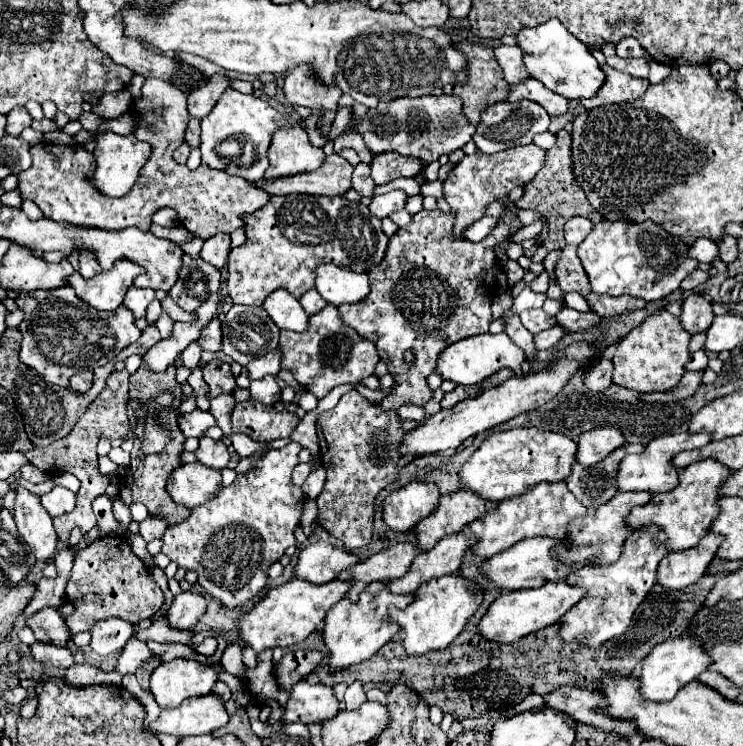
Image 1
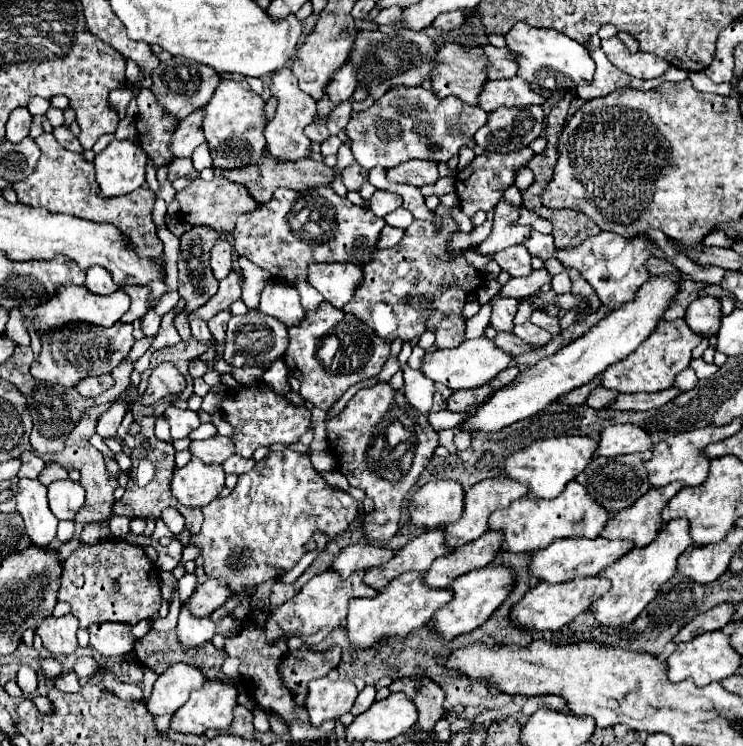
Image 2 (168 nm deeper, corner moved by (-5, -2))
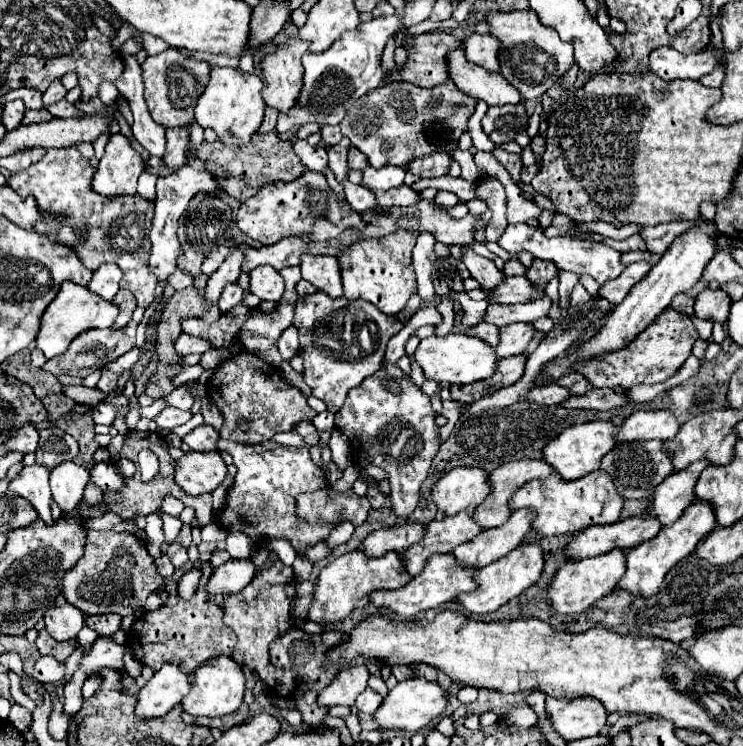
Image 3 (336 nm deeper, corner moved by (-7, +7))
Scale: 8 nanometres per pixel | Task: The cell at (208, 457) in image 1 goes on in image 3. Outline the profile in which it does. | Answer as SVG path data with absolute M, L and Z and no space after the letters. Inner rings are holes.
M199 425L191 433L183 437L191 451L215 451L215 443L219 441L219 433L211 425Z

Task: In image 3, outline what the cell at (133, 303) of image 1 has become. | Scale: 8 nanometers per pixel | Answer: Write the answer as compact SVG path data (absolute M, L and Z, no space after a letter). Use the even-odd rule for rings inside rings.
M121 289L117 295L115 295L115 305L119 307L119 317L117 317L117 321L115 321L115 329L123 329L129 321L131 321L131 315L133 315L133 311L135 311L135 297L133 295L129 295L127 293L127 289Z

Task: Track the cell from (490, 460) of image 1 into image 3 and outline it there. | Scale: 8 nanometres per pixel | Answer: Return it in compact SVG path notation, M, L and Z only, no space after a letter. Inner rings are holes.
M591 421L591 423L581 423L581 425L571 425L567 427L559 437L555 437L543 451L543 459L547 459L549 465L555 467L555 471L565 479L581 479L583 475L589 475L601 467L603 455L607 455L615 447L615 435L617 427L609 421Z

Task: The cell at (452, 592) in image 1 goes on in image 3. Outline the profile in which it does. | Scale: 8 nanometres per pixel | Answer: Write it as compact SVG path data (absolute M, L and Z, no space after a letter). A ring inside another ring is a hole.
M523 543L517 549L513 549L509 555L493 561L487 567L481 567L477 571L477 589L471 593L461 593L457 597L457 603L461 603L469 613L491 613L497 611L501 605L505 605L507 601L511 601L513 597L521 595L525 589L529 589L531 585L535 585L541 577L543 571L543 549L537 543Z

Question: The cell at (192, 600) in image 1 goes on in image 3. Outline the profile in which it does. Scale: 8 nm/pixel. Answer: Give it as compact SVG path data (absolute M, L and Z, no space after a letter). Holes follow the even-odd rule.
M229 559L213 571L207 583L207 591L217 597L239 593L253 581L255 571L257 567L251 559Z

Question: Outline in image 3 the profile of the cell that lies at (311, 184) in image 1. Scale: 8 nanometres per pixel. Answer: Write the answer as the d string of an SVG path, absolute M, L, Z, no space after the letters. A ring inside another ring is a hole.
M277 131L265 135L255 133L255 137L251 137L247 145L223 145L221 141L215 143L203 141L199 147L189 147L189 153L201 159L205 163L205 169L217 181L219 189L223 189L237 201L245 201L247 197L253 197L263 185L269 185L273 181L291 181L295 177L301 177L305 171L291 143L281 141L277 137Z

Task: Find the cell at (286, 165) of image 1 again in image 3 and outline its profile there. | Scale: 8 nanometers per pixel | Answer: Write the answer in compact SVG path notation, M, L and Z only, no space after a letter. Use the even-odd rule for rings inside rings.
M289 37L285 45L267 53L261 59L261 73L265 79L263 99L277 111L287 111L295 105L299 89L303 85L301 55L309 49L309 41Z

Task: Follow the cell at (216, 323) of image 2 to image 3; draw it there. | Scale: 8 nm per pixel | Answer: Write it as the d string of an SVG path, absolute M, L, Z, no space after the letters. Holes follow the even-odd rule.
M227 283L227 285L223 287L223 291L221 291L221 297L219 297L219 307L221 307L221 311L225 313L225 311L229 311L231 307L235 307L235 305L243 299L243 295L245 295L245 291L241 289L239 283Z

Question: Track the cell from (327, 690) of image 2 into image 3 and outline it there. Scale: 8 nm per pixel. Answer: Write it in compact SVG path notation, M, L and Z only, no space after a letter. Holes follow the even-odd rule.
M355 665L349 669L341 669L337 677L319 693L317 701L319 705L333 707L333 705L345 705L351 707L357 699L357 695L367 687L371 673L365 665Z

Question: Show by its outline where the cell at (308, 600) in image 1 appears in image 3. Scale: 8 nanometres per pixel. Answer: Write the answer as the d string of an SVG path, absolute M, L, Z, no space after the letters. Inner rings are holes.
M349 551L341 557L337 557L333 563L329 563L325 569L321 569L317 589L315 589L315 599L309 607L309 619L319 621L319 623L341 621L369 593L373 593L377 589L399 589L409 579L411 577L403 569L403 561L401 561L399 553L395 553L395 551L385 553L383 557L367 557L361 551Z

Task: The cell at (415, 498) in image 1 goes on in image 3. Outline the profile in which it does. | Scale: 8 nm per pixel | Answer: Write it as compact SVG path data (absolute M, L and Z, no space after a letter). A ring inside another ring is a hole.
M455 467L437 481L431 495L443 515L475 509L491 493L489 473L477 467Z

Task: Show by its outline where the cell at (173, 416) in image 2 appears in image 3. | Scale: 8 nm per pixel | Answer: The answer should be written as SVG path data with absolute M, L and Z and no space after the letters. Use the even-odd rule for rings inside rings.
M165 407L157 417L155 417L155 423L161 427L161 429L173 429L177 425L183 425L185 421L191 419L191 411L183 413L179 409L173 409L173 407Z

